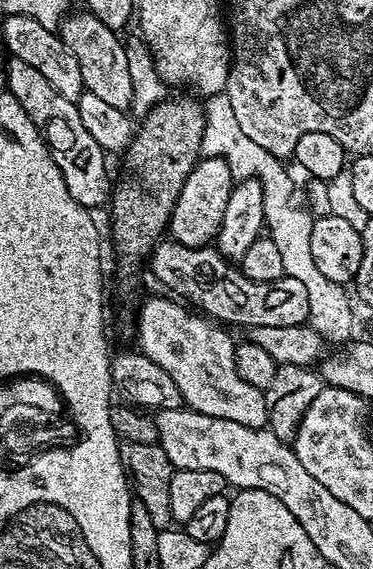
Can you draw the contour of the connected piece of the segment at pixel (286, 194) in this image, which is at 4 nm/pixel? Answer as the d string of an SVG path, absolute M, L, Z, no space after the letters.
M226 95L209 97L205 101L204 111L206 125L202 139L202 156L218 156L221 160L226 160L235 181L256 179L260 182L264 190L267 235L272 238L279 248L279 255L283 257L285 276L302 282L308 293L309 324L326 340L347 341L354 324L354 312L346 294L347 289L332 282L330 278L325 278L317 269L316 261L312 257L311 244L314 217L308 208L299 202L299 189L298 192L294 189L294 180L282 165L285 163L279 157L268 154L268 150L256 146L252 138L242 133L240 122L236 122L236 114L232 110L232 102L228 102Z

